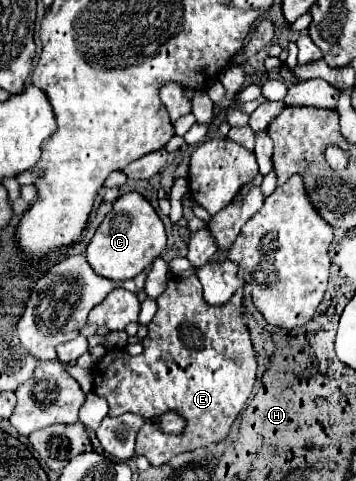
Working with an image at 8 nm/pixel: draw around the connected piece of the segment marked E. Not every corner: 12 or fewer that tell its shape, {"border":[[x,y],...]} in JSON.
{"border":[[171,277],[143,353],[107,351],[93,391],[109,415],[169,409],[135,453],[151,465],[219,443],[257,373],[242,288],[205,303]]}

